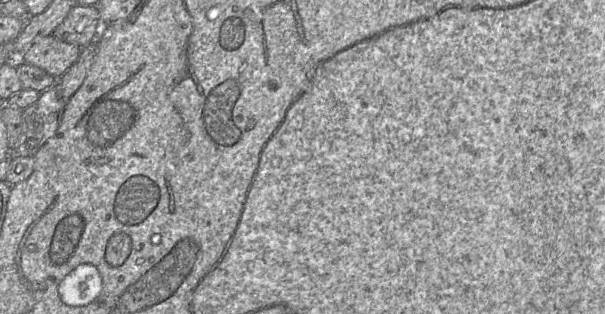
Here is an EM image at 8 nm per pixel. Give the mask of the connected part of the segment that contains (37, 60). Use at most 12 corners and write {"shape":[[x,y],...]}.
{"shape":[[53,34],[29,45],[19,60],[59,79],[81,47]]}

